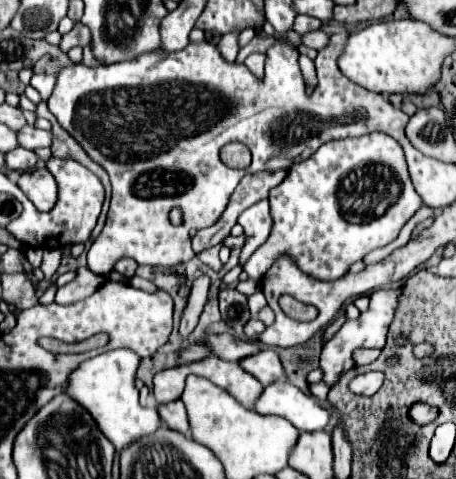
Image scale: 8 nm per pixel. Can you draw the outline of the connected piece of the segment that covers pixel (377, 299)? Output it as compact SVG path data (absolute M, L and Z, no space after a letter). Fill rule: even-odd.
M375 290L371 294L371 304L369 310L363 312L357 320L345 320L345 324L339 328L339 332L323 346L321 352L321 368L323 368L323 380L333 386L343 372L355 366L353 362L353 352L359 348L383 348L385 338L387 338L387 328L393 320L393 312L397 308L397 298L399 290Z

